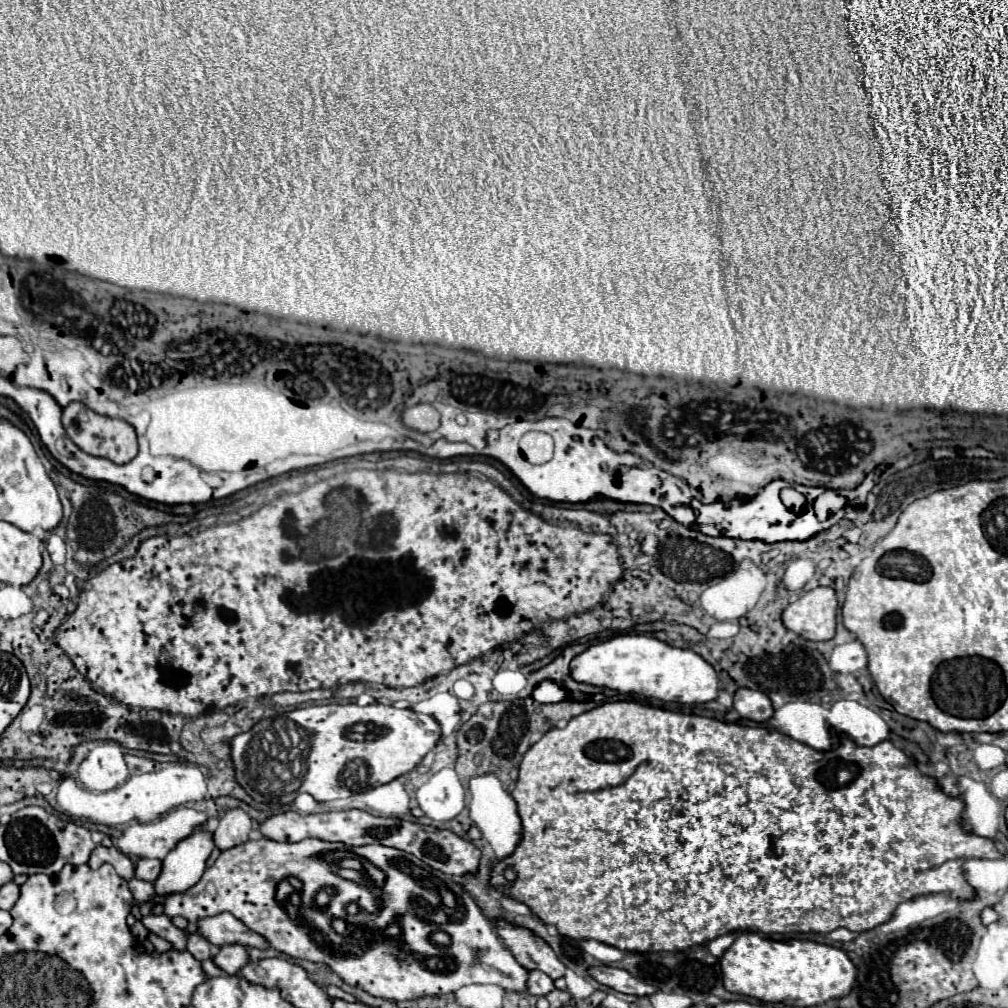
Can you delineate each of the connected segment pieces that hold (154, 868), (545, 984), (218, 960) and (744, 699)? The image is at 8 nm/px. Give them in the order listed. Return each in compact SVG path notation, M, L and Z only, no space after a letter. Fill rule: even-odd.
M139 859L139 865L135 869L135 877L149 881L149 883L155 883L157 877L161 875L161 865L163 863L159 859Z
M529 971L529 983L527 985L529 985L527 993L537 995L537 997L547 995L547 993L551 993L555 989L553 979L549 975L543 975L541 971Z
M231 943L231 945L223 945L219 947L217 955L213 957L213 963L223 969L229 975L237 975L241 971L241 967L247 963L247 951L243 945L239 943Z
M739 689L735 693L733 707L743 719L749 719L749 721L755 721L755 723L765 723L775 713L771 699L765 693L753 691L753 689Z

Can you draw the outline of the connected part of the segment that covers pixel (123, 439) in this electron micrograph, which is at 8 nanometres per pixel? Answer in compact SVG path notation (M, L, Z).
M71 403L69 407L63 409L63 427L69 435L69 439L85 453L89 455L97 455L97 457L105 457L113 463L129 463L135 455L137 455L137 435L135 429L125 423L123 419L111 419L105 415L97 415L93 411L85 411L87 419L85 421L77 421L77 403Z

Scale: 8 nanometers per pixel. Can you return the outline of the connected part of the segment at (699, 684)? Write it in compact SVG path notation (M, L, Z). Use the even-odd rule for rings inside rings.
M617 635L609 641L591 645L571 661L571 675L575 681L605 685L621 693L655 697L665 703L709 703L715 701L721 691L717 671L703 657L691 649L677 649L647 635Z

